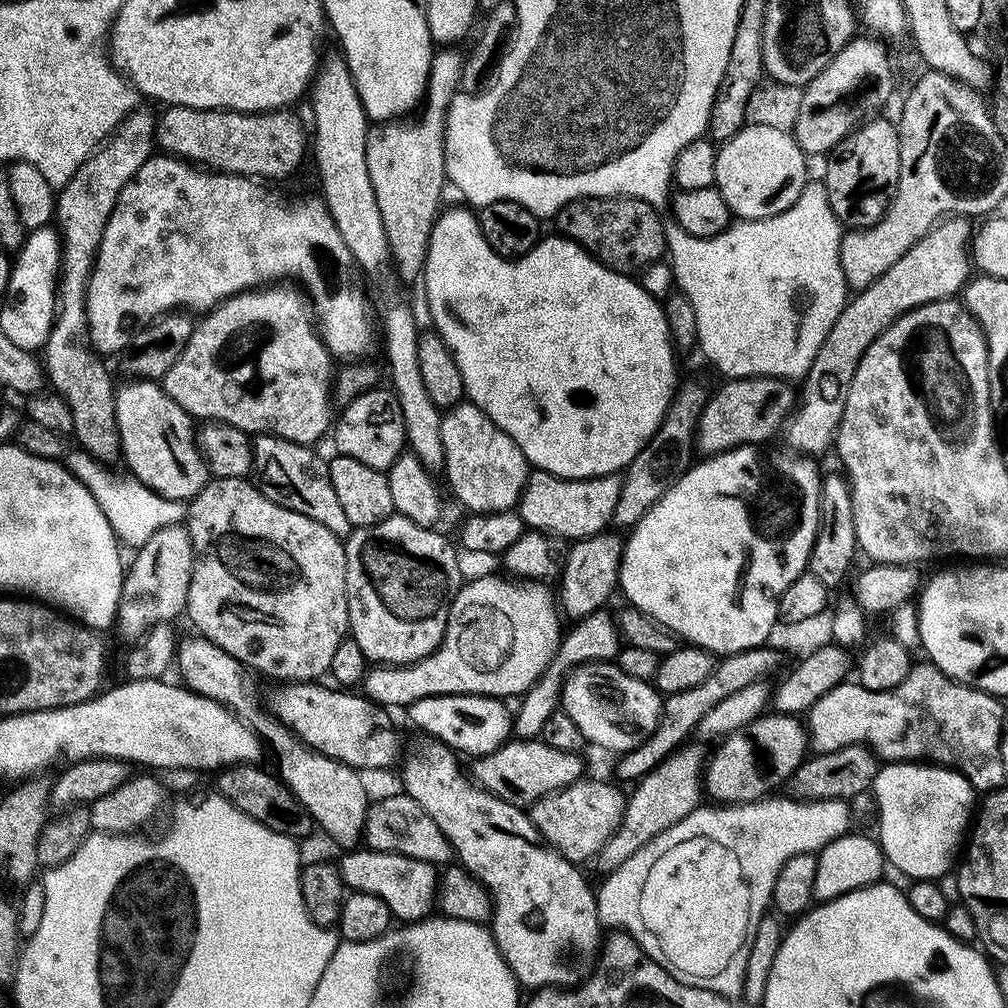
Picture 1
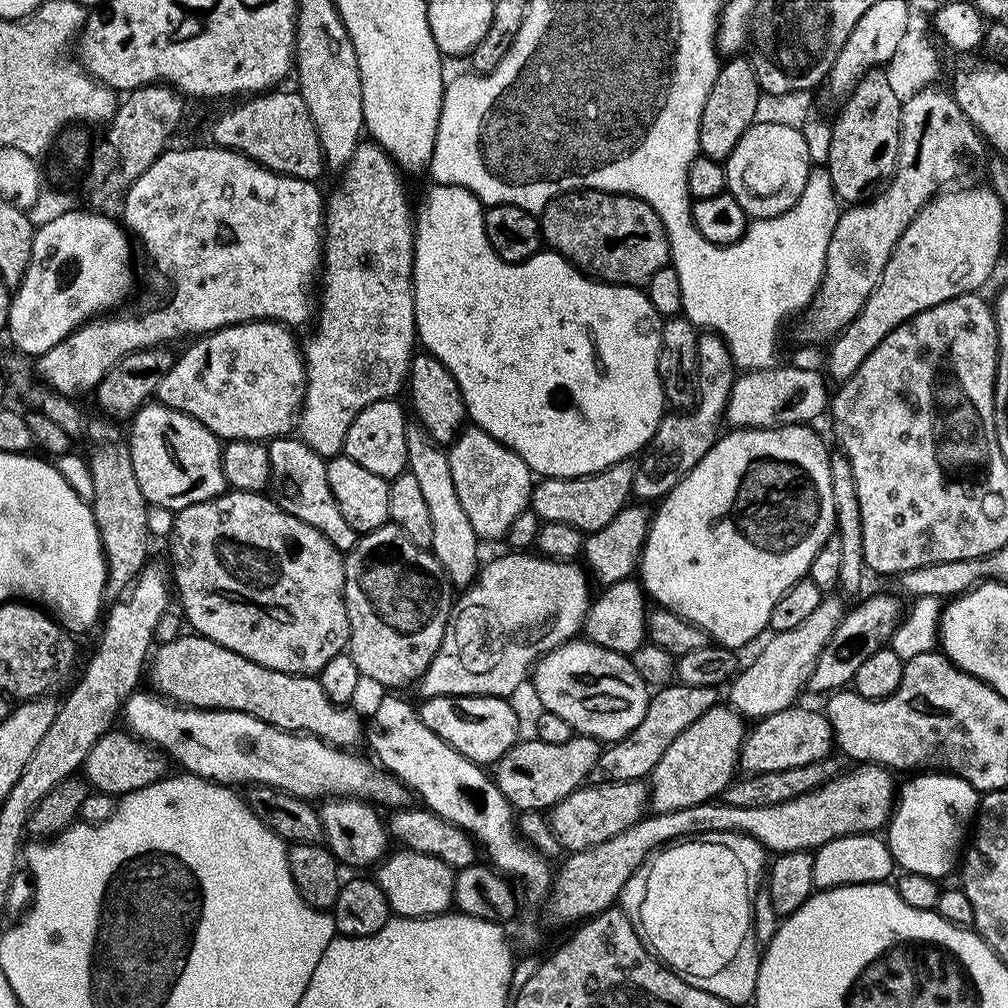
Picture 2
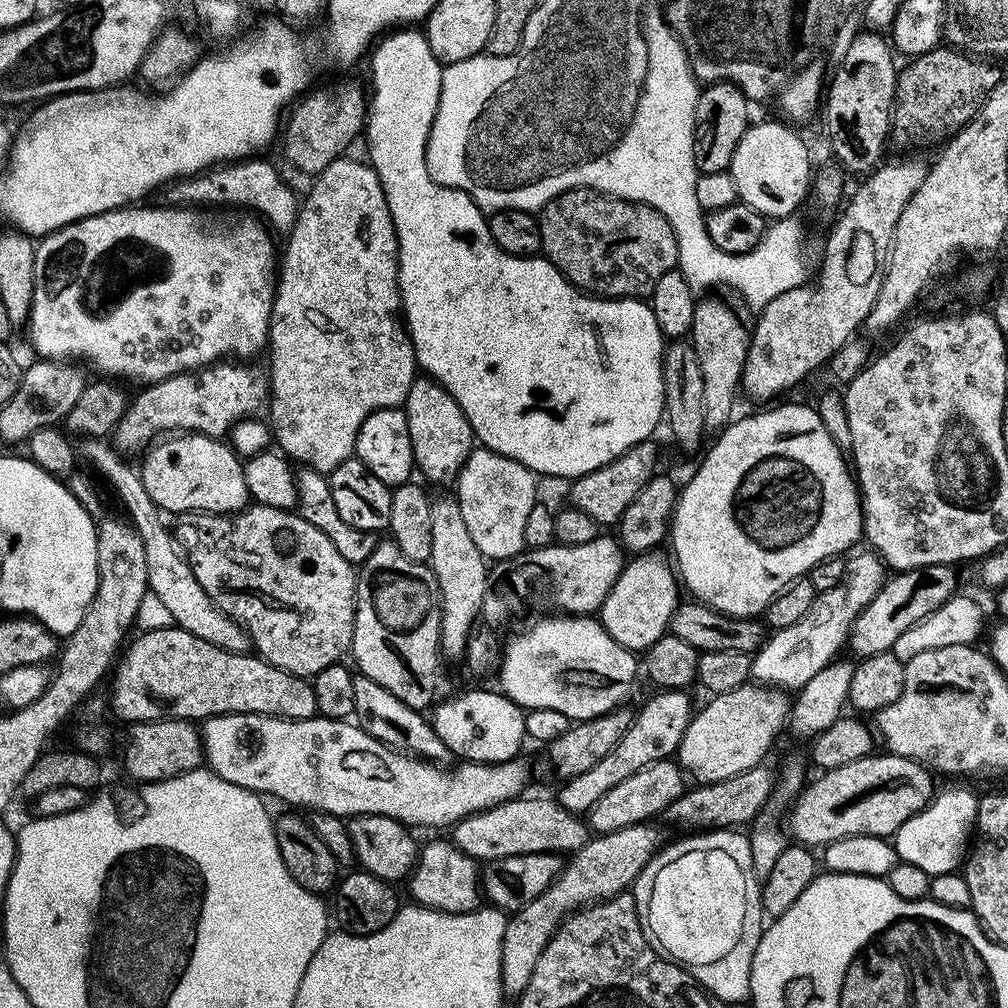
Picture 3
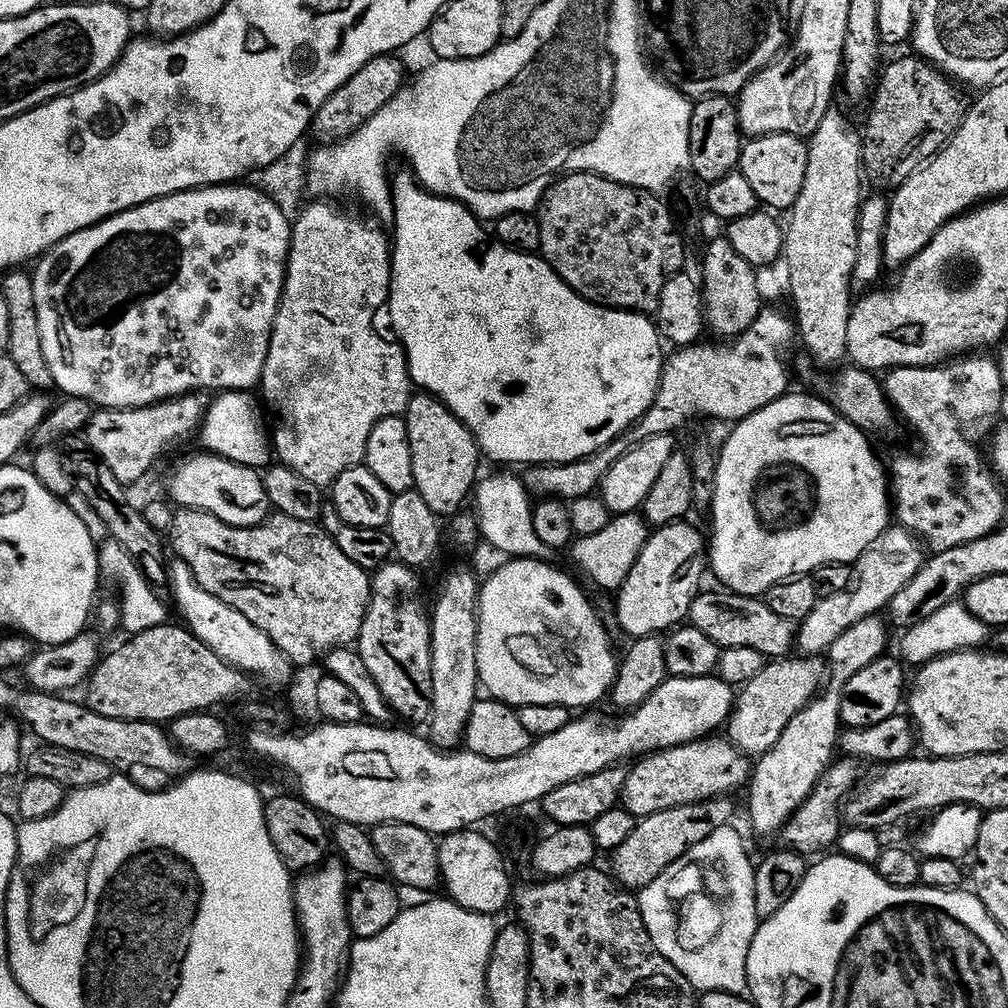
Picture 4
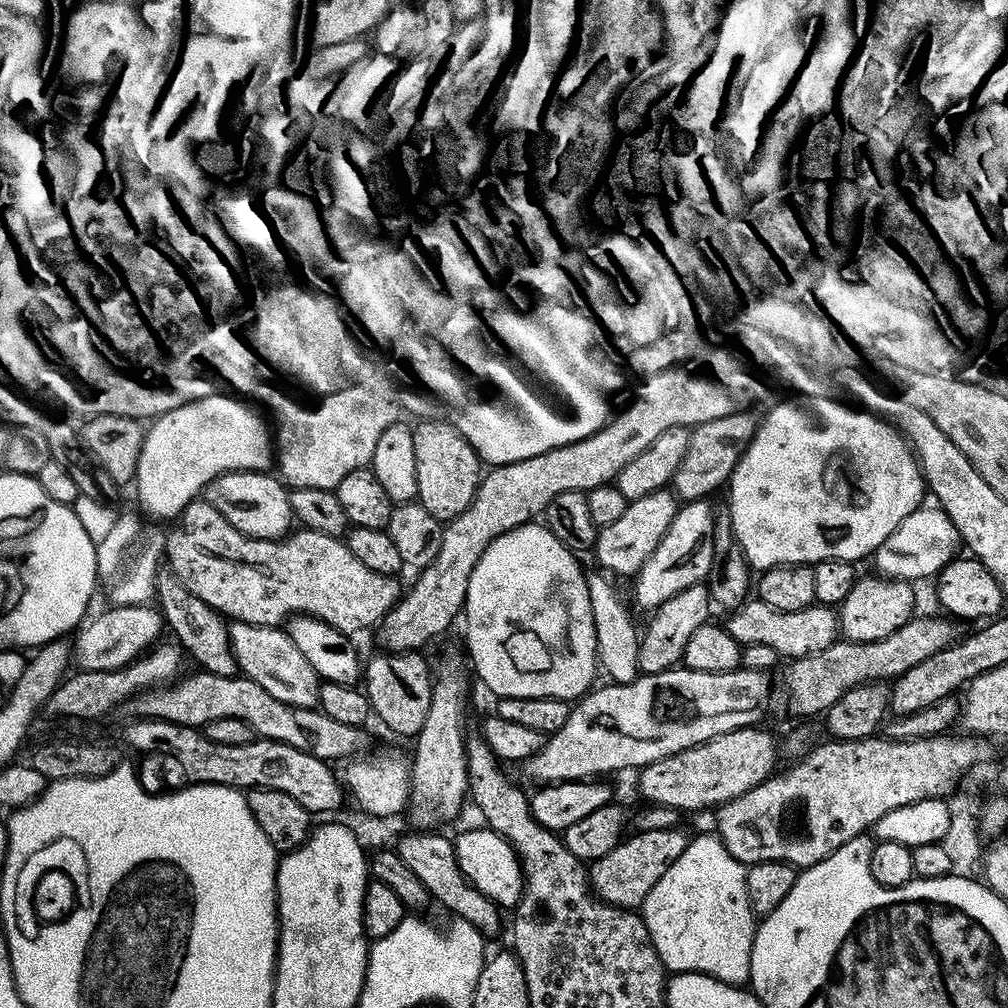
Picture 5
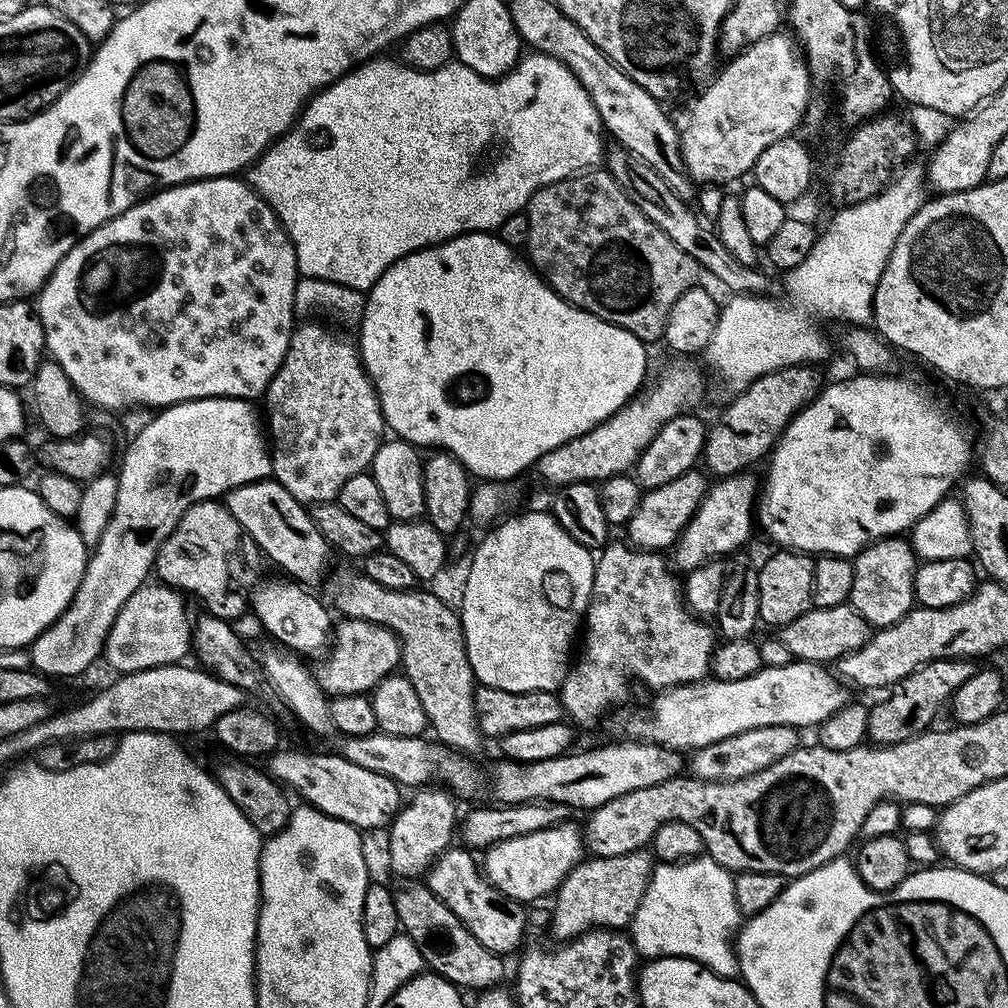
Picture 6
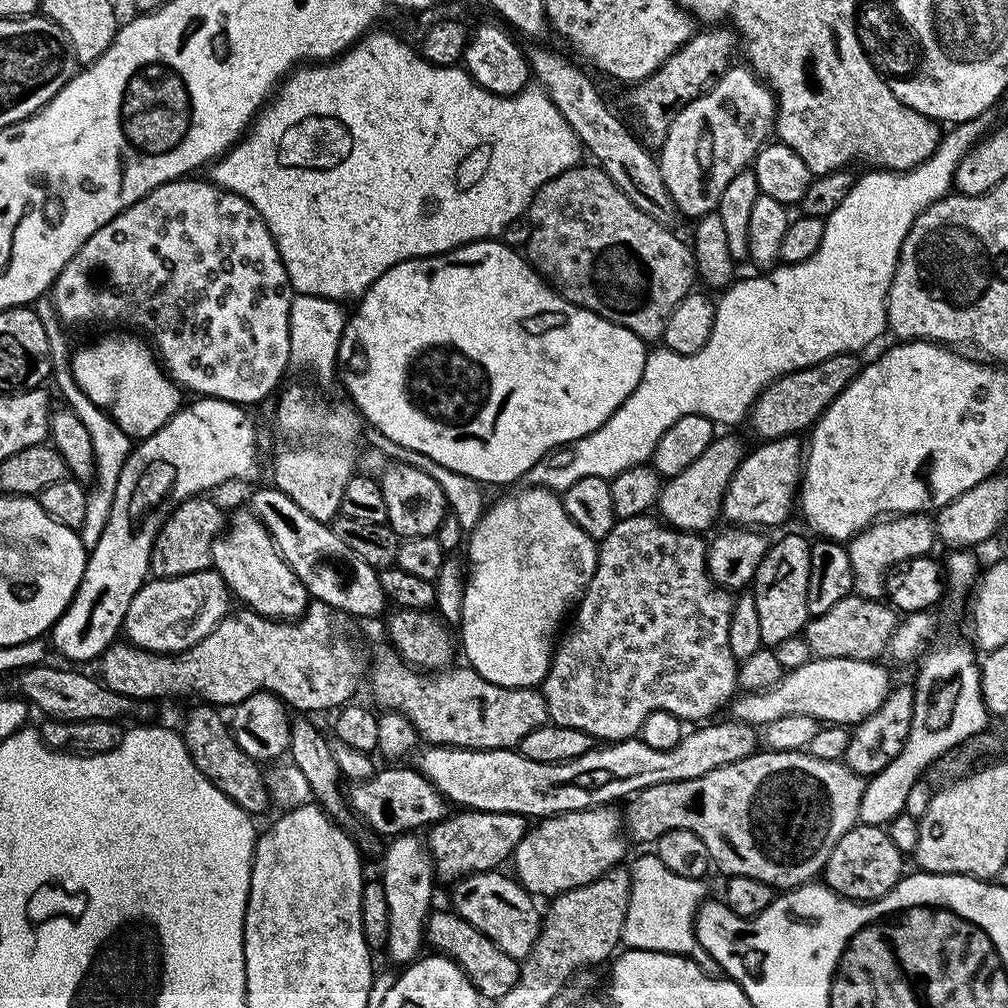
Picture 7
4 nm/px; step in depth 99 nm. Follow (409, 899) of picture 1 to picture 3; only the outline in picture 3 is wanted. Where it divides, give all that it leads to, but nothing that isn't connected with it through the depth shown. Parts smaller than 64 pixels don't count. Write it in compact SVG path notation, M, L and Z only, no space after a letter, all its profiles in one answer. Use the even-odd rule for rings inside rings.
M448 838L432 840L419 849L416 867L407 877L407 884L419 907L433 908L436 912L475 912L482 904L482 872L477 861Z

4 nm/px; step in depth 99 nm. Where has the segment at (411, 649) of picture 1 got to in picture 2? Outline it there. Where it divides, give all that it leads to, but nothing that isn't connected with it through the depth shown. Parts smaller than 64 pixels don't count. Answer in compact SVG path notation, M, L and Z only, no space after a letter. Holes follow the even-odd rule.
M389 522L378 530L363 533L357 539L354 547L344 556L344 601L348 611L348 621L350 622L347 651L354 658L354 666L358 666L361 677L365 681L373 680L374 683L381 684L384 690L404 690L400 688L406 687L407 684L415 685L420 681L426 674L430 662L438 654L440 643L446 634L448 619L452 616L454 607L454 595L452 596L452 592L454 593L454 585L448 581L448 575L442 566L442 562L438 562L436 555L429 549L416 546L397 524Z

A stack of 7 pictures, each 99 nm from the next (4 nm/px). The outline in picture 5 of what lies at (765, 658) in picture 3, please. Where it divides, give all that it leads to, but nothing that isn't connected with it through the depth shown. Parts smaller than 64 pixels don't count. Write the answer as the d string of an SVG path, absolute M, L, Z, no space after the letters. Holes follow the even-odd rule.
M928 507L915 508L909 516L902 518L902 522L898 522L898 530L894 530L894 534L890 534L890 538L886 538L886 542L876 548L875 571L879 575L887 576L889 580L917 582L916 580L924 580L927 576L935 577L951 560L957 559L956 547L959 549L962 541L956 533L954 522L950 522L943 508Z

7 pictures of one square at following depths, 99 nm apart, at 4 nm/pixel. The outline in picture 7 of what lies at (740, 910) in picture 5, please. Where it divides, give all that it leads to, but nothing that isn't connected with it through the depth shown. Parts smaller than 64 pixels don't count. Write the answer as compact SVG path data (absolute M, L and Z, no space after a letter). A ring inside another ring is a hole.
M656 854L640 856L630 864L632 885L630 902L626 906L623 943L629 949L641 948L647 952L672 952L694 961L705 976L721 975L718 962L710 958L708 951L696 937L696 910L705 899L703 879L682 877L662 864Z

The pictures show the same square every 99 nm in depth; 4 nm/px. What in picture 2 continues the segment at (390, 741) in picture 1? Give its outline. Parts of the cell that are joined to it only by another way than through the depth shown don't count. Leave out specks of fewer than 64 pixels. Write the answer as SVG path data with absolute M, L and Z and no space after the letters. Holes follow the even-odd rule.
M187 634L177 640L168 640L155 649L150 660L151 687L159 695L185 708L221 708L250 714L267 724L273 724L287 732L299 732L319 736L337 746L349 750L366 736L366 724L355 712L355 707L334 703L322 690L316 676L286 674L282 670L270 670L218 646L204 636Z

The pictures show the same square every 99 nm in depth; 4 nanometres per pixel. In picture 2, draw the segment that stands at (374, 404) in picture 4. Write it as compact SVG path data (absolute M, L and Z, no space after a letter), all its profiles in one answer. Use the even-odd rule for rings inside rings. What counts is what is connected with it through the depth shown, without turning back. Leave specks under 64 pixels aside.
M371 138L361 139L360 145L354 150L350 162L343 168L341 176L344 177L341 178L340 185L332 193L330 191L327 193L326 203L324 205L322 287L318 292L318 315L314 320L316 333L309 338L308 345L305 343L302 348L304 366L308 373L308 387L304 389L304 407L300 409L298 436L305 444L309 444L318 455L325 458L339 456L343 453L344 443L346 442L346 430L350 430L350 422L354 422L354 418L358 418L358 414L362 414L362 410L366 410L366 406L370 406L374 402L390 400L401 395L402 389L405 387L408 379L412 357L418 348L416 315L414 314L414 286L412 285L416 225L414 223L414 208L413 205L408 205L408 192L404 189L403 178L405 179L405 177L402 175L401 169L396 167L396 163Z

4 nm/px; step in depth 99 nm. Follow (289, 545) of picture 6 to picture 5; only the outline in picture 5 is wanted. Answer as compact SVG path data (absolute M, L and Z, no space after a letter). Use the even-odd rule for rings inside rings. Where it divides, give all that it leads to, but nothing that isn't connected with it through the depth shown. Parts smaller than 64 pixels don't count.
M227 472L209 482L202 496L240 532L259 540L279 540L289 535L294 517L288 501L289 489L273 476L268 472Z

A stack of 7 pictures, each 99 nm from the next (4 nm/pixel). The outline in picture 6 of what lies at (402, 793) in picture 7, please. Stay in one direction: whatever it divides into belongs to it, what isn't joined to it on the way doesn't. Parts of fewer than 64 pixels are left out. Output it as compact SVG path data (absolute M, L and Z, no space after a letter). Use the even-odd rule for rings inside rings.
M277 750L267 757L266 771L268 775L283 785L285 789L291 790L293 793L296 791L301 796L299 799L303 803L322 810L322 814L326 814L330 818L338 818L361 830L367 830L367 828L387 829L391 825L392 819L399 814L402 807L402 799L400 800L402 788L390 778L386 778L382 774L374 774L374 770L365 770L362 766L354 766L354 762L350 762L335 751L332 751L333 753L284 751Z

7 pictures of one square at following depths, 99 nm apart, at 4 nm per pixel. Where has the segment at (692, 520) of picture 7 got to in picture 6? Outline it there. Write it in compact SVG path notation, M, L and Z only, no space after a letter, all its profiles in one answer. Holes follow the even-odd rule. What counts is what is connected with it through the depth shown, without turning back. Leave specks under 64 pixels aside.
M693 470L682 474L682 478L674 478L674 482L666 482L666 486L647 489L640 497L638 510L634 510L634 518L630 518L626 526L627 543L650 552L671 549L680 539L690 518L694 518L709 487L709 477L703 471Z

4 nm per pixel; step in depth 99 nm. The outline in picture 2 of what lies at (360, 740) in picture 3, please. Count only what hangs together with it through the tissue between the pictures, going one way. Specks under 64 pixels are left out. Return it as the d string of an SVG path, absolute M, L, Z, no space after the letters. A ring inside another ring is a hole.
M137 690L132 693L131 698L124 703L124 711L122 713L122 720L125 720L127 731L131 732L133 736L139 736L142 740L147 740L150 744L155 744L161 752L167 754L173 761L176 760L181 764L185 773L201 776L203 780L210 780L218 784L225 786L237 786L236 784L244 784L243 786L253 784L266 784L268 786L274 786L278 790L286 790L292 796L299 796L309 802L315 801L315 796L319 798L339 798L342 796L351 796L353 798L359 798L371 802L373 805L381 806L385 804L385 809L395 810L401 806L407 805L410 799L410 793L399 780L390 772L381 770L367 755L359 756L359 751L349 750L343 746L337 746L329 741L320 739L319 736L309 736L307 734L301 734L299 732L287 732L281 728L276 728L273 724L267 724L262 722L258 718L254 718L250 714L242 714L241 712L235 712L234 710L222 710L221 708L185 708L182 704L177 704L159 694L155 691Z

